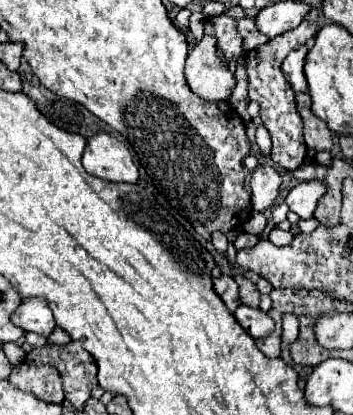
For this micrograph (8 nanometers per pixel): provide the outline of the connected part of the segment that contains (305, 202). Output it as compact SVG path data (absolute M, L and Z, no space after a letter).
M301 182L287 194L287 206L291 212L295 212L299 218L313 218L317 200L325 194L323 182Z

